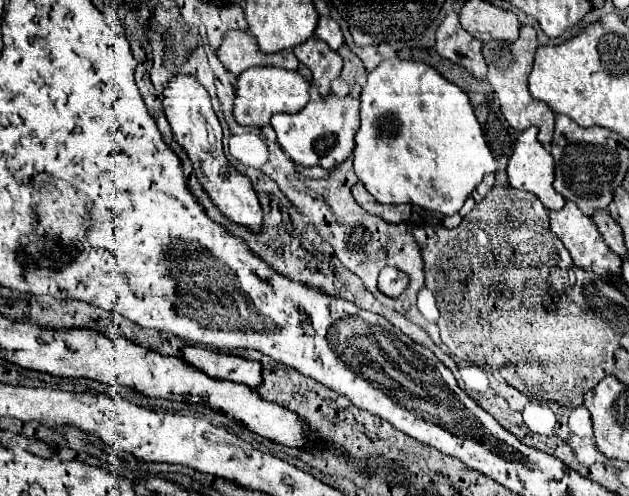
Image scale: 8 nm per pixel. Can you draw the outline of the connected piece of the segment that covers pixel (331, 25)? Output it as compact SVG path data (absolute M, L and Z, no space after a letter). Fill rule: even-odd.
M321 16L315 28L315 38L323 40L325 44L329 44L331 50L337 50L339 46L343 46L343 34L339 30L339 24L335 20L331 20L329 16Z

